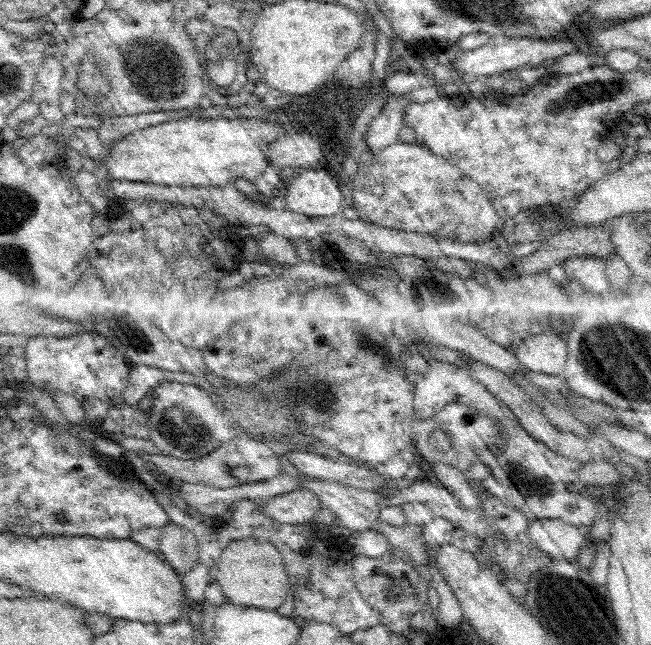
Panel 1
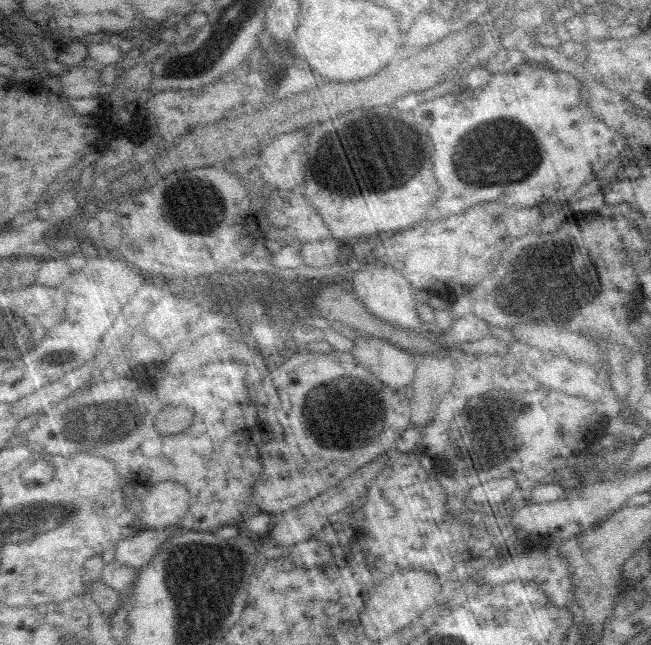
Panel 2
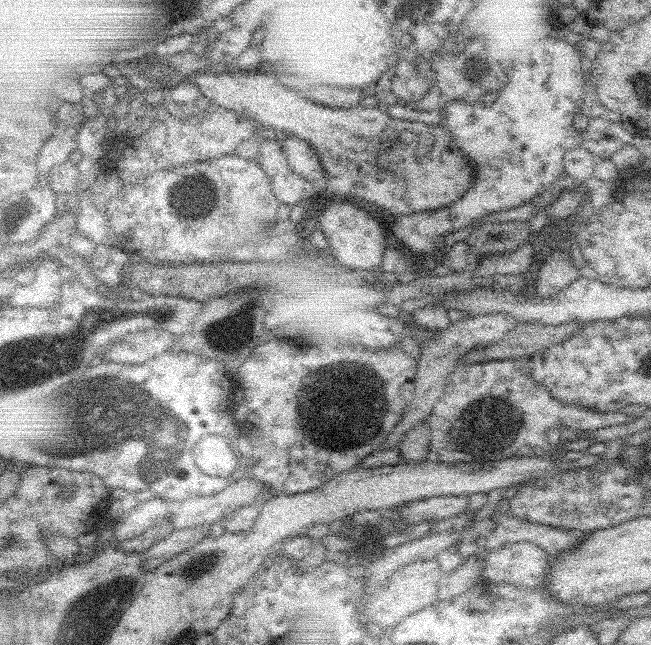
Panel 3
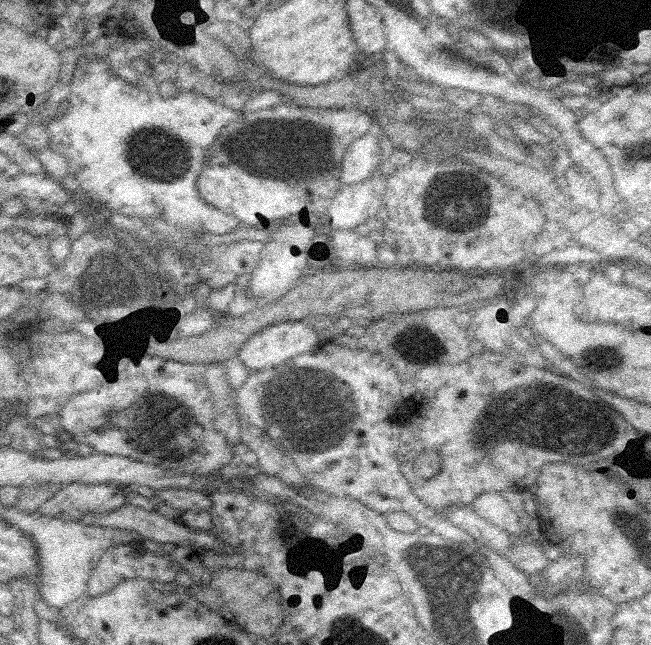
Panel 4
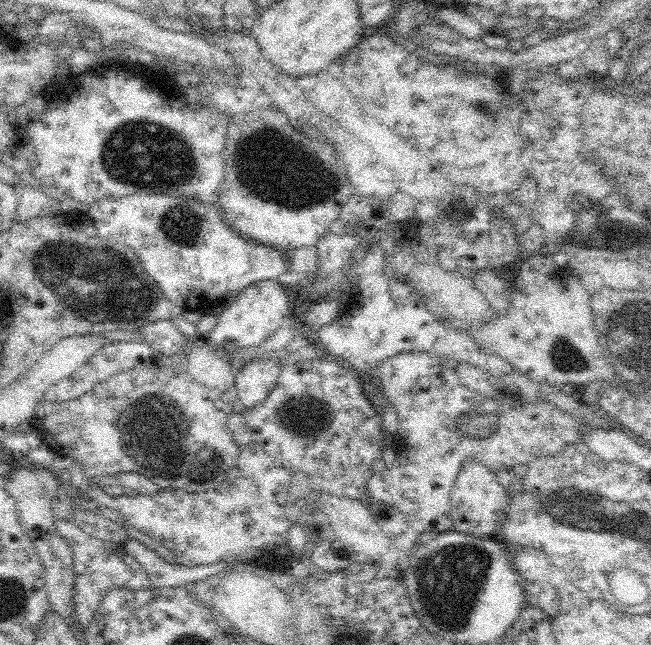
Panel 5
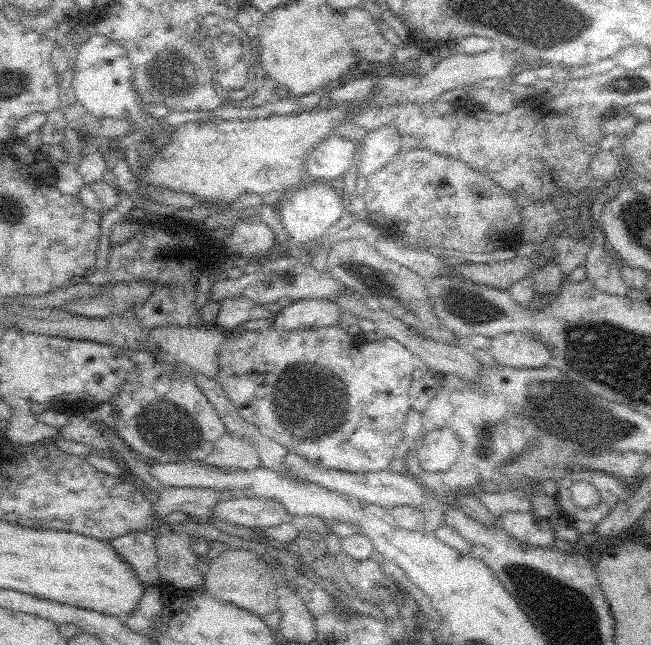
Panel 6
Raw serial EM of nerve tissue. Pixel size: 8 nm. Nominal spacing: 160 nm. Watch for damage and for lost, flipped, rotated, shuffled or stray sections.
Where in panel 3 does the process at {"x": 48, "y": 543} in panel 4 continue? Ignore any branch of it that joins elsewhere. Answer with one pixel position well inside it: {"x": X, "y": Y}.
{"x": 553, "y": 540}

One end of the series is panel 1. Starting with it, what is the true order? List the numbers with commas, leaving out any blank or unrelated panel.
1, 6, 3, 4, 2, 5

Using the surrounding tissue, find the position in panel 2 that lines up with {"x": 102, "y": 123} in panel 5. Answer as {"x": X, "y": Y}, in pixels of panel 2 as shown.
{"x": 548, "y": 123}

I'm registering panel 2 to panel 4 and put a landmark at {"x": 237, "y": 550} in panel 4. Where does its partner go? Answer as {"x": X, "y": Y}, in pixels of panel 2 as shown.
{"x": 413, "y": 550}

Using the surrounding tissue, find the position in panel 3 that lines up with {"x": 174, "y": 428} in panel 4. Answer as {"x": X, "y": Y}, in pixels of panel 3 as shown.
{"x": 476, "y": 428}

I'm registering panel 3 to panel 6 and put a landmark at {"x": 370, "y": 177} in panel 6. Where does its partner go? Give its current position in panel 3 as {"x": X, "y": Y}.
{"x": 280, "y": 177}

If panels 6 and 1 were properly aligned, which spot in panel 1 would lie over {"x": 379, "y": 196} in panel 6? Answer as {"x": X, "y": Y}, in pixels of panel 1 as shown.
{"x": 370, "y": 196}

